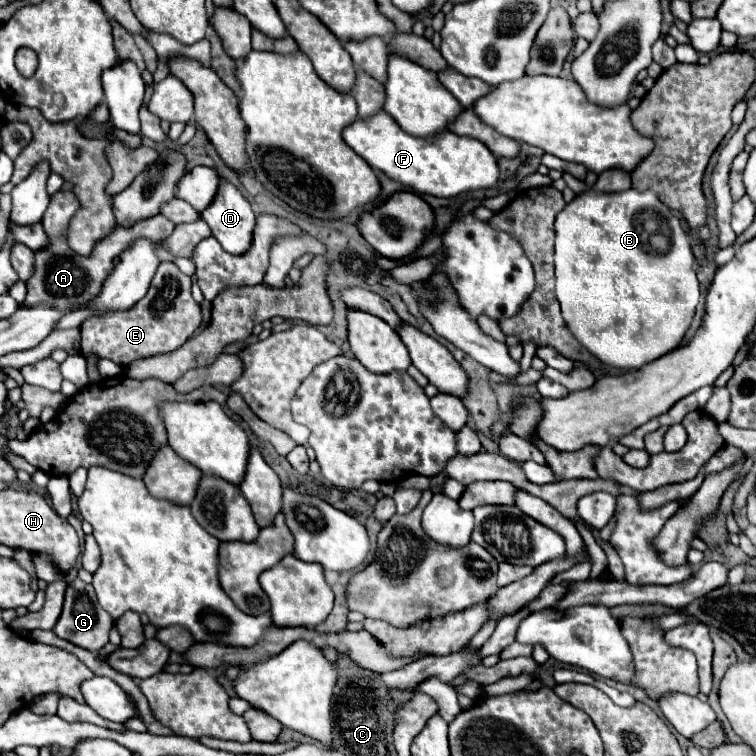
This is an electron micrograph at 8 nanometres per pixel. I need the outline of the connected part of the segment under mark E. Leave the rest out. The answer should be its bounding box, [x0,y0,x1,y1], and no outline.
[80,262,202,368]

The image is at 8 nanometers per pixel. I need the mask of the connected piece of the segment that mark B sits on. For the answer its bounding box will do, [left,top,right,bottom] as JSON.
[554,190,700,368]

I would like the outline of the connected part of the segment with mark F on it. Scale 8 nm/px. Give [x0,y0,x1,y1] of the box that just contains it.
[342,112,500,198]

